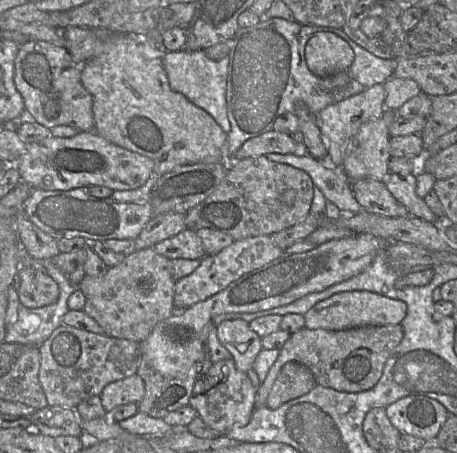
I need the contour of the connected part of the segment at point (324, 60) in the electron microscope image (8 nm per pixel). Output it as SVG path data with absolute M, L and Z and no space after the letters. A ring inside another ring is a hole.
M317 32L307 42L305 60L309 70L320 78L347 71L354 60L349 43L332 32Z

